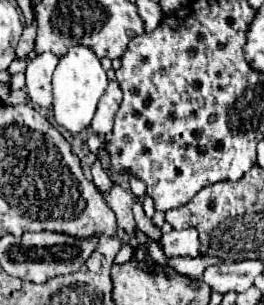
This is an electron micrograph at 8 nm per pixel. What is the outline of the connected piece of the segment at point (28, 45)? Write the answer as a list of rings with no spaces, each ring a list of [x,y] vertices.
[[[35,18],[30,26],[25,27],[16,48],[16,57],[26,59],[28,54],[34,49],[34,42],[37,34],[37,24]]]

